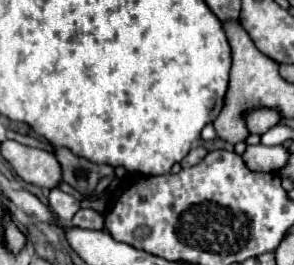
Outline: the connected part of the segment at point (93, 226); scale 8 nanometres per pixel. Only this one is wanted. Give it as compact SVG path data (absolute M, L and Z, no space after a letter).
M79 209L77 215L71 219L71 223L73 227L85 227L85 229L97 231L97 229L103 229L103 215L93 209Z

